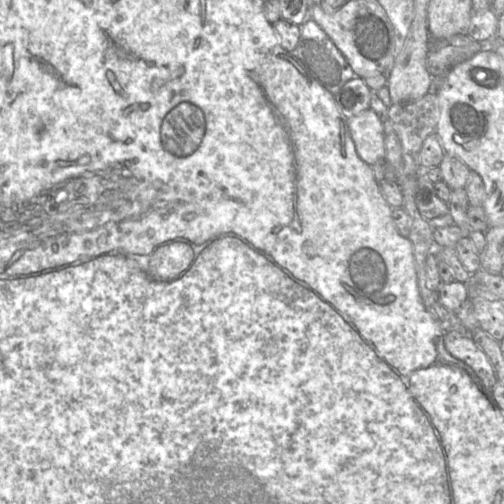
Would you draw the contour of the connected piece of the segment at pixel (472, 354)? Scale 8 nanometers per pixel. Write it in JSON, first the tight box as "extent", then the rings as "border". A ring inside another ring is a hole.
{"extent":[444,332,498,393],"border":[[[445,332],[444,345],[454,358],[469,366],[482,385],[491,393],[498,381],[493,366],[483,350],[473,341],[469,334]]]}

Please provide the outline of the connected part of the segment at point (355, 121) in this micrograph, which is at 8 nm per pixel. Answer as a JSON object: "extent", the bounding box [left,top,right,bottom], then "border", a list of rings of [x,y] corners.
{"extent":[347,109,386,166],"border":[[[368,109],[347,119],[349,134],[360,159],[369,166],[386,161],[384,127],[376,113]]]}

